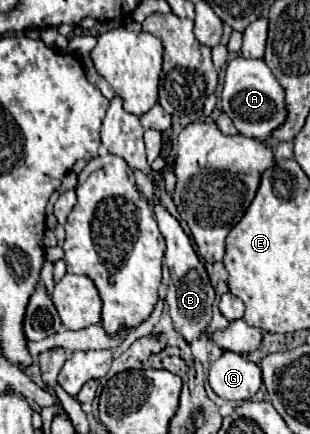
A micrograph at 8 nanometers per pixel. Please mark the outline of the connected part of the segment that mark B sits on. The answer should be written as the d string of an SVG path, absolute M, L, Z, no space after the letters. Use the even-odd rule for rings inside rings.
M155 205L155 217L157 217L157 225L161 235L167 241L167 251L165 251L165 263L171 271L171 281L169 281L169 289L167 289L167 305L169 305L169 315L173 319L175 331L179 333L179 337L187 343L197 341L199 337L205 335L209 321L211 321L211 307L213 307L213 299L215 299L215 291L209 283L209 275L205 271L205 265L199 261L197 253L191 247L189 237L183 233L179 221L161 205Z

